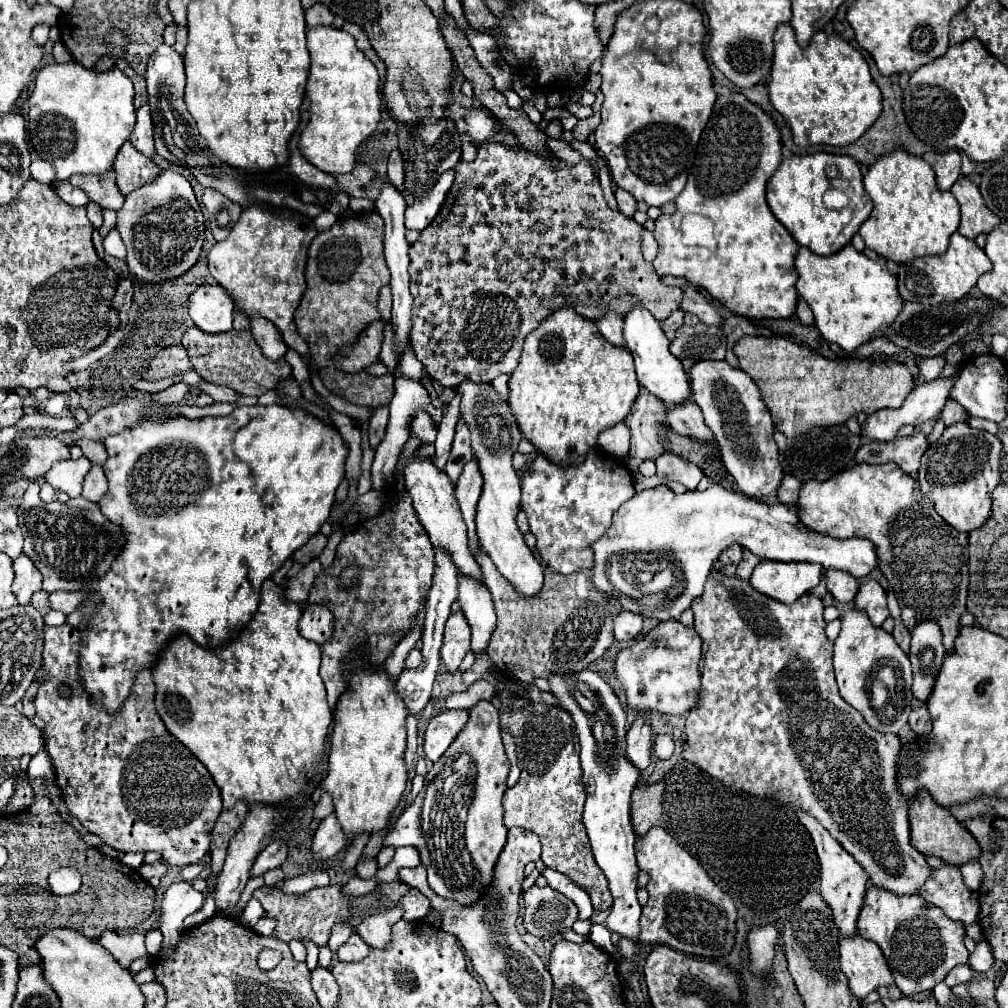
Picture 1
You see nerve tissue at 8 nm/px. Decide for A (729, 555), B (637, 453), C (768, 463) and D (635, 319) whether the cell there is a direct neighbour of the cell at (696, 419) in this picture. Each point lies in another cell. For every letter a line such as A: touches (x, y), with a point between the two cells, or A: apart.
A: apart
B: touches (664, 416)
C: touches (703, 418)
D: touches (678, 403)

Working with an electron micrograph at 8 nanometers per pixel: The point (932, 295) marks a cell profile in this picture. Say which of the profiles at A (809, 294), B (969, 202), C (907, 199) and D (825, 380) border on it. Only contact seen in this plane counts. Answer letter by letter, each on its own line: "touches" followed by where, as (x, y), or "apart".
A: touches (897, 288)
B: touches (965, 236)
C: touches (932, 254)
D: apart

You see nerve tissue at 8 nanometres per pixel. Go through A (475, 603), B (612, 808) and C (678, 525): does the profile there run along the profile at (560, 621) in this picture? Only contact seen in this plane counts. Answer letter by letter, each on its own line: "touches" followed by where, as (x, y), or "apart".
A: touches (494, 610)
B: touches (566, 672)
C: touches (596, 588)

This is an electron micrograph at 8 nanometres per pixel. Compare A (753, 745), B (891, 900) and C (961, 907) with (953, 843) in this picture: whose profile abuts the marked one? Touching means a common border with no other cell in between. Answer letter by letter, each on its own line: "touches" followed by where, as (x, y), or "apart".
A: touches (910, 837)
B: apart
C: touches (952, 865)

